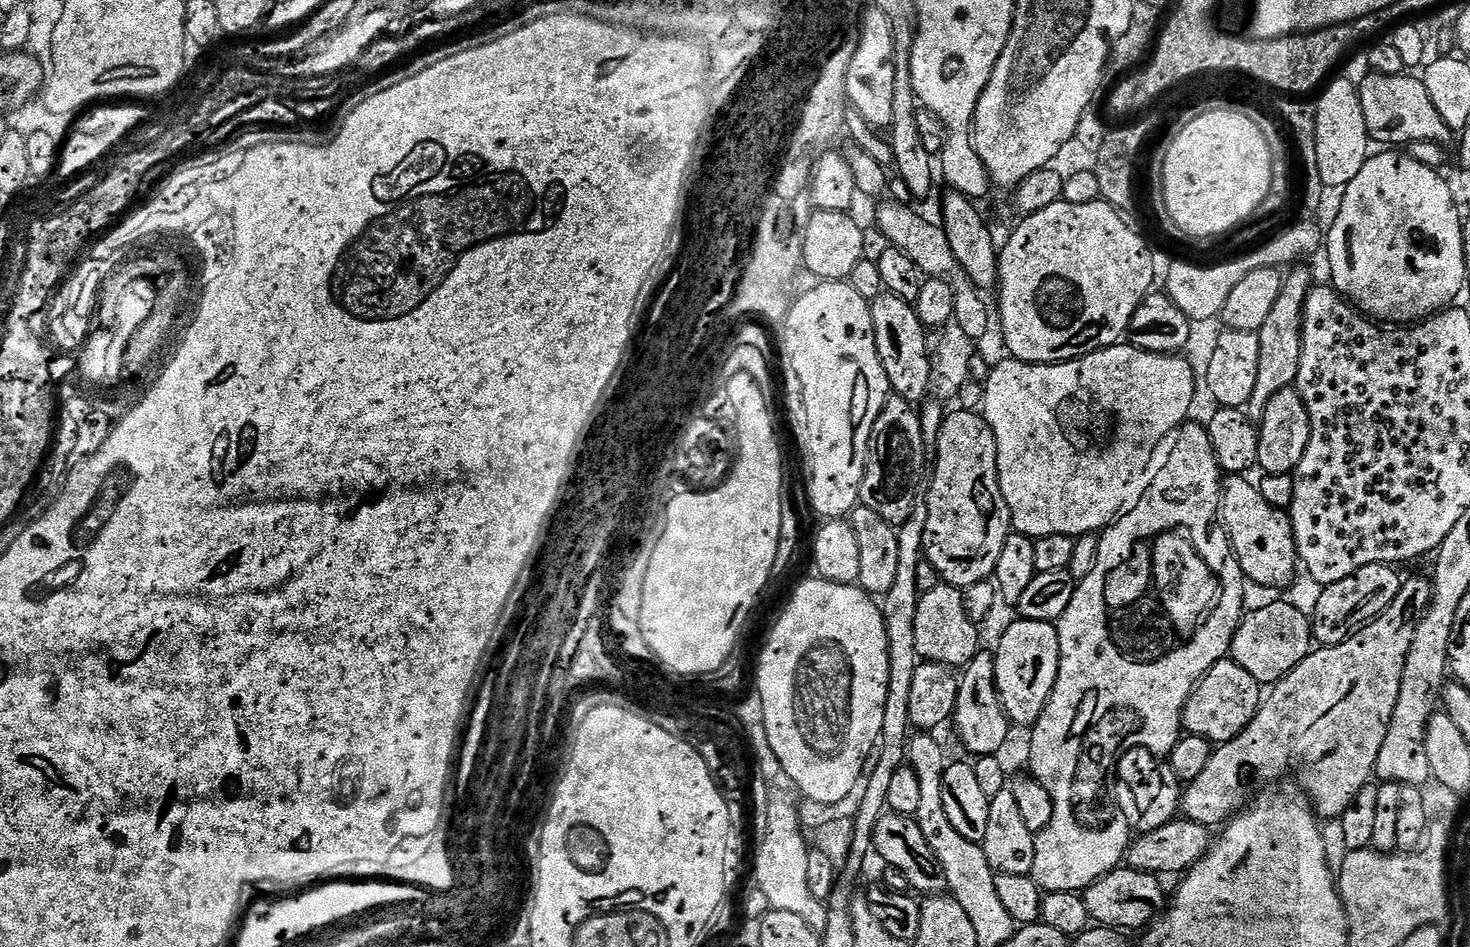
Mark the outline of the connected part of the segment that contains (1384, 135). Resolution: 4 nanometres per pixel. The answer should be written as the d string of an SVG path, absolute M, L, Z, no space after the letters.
M1368 74L1364 81L1359 81L1358 91L1362 104L1362 114L1366 118L1366 130L1373 141L1380 146L1407 146L1419 140L1432 140L1441 146L1453 139L1454 133L1442 122L1430 94L1426 94L1423 79L1416 74L1383 76Z

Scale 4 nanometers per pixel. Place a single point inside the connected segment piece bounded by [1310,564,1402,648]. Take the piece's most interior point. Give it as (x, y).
(1345, 606)

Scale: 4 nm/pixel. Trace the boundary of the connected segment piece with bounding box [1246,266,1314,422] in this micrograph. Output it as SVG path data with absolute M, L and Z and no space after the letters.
M1296 266L1292 273L1284 276L1284 285L1280 291L1278 302L1274 302L1274 310L1262 322L1259 330L1258 342L1258 380L1254 382L1254 392L1250 394L1250 402L1246 411L1253 421L1259 422L1266 410L1266 402L1278 394L1278 390L1286 390L1293 387L1298 374L1298 362L1300 361L1300 326L1304 321L1304 302L1308 292L1314 287L1314 280L1304 266Z

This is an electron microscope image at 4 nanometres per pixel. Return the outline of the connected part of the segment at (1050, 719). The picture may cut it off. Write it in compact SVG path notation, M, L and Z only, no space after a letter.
M1185 422L1180 425L1175 433L1174 439L1171 441L1172 449L1168 452L1168 457L1164 460L1164 465L1156 472L1156 477L1152 480L1152 485L1144 492L1144 497L1133 503L1121 515L1115 524L1109 524L1100 536L1100 545L1098 546L1098 554L1094 566L1090 570L1090 574L1086 574L1086 578L1079 581L1076 585L1076 593L1074 598L1070 598L1070 606L1066 606L1066 610L1061 614L1056 629L1058 630L1058 646L1060 647L1060 661L1058 662L1058 678L1054 682L1054 690L1050 694L1050 698L1046 702L1046 706L1042 710L1042 714L1036 719L1035 724L1031 725L1032 741L1028 744L1028 764L1030 774L1038 782L1042 782L1042 786L1046 788L1050 794L1054 806L1054 816L1050 818L1050 826L1046 826L1046 830L1035 833L1036 845L1034 846L1034 866L1032 867L1031 878L1045 893L1050 892L1075 892L1083 893L1085 888L1094 883L1098 878L1102 878L1108 872L1121 867L1125 863L1128 854L1128 845L1134 839L1134 829L1128 822L1128 817L1124 815L1117 797L1114 795L1114 780L1110 773L1115 769L1117 757L1112 756L1112 744L1125 744L1125 749L1145 748L1147 752L1153 752L1156 756L1166 758L1174 750L1174 746L1180 740L1182 735L1182 721L1184 718L1184 706L1188 701L1188 696L1196 688L1196 683L1210 670L1210 666L1217 664L1219 660L1225 659L1231 653L1232 639L1236 633L1233 624L1094 624L1094 614L1098 612L1098 604L1100 604L1100 596L1094 594L1098 590L1098 574L1102 572L1098 570L1104 564L1104 560L1110 562L1110 558L1114 556L1114 552L1122 552L1122 548L1128 546L1128 542L1134 540L1134 536L1138 536L1140 532L1148 532L1150 528L1156 528L1156 524L1164 524L1164 526L1174 526L1174 524L1182 524L1182 536L1184 540L1196 540L1200 552L1204 554L1204 558L1216 568L1216 570L1234 570L1239 572L1240 564L1236 561L1236 556L1232 552L1232 544L1228 541L1228 532L1225 530L1223 523L1218 519L1220 515L1220 482L1222 473L1218 462L1214 458L1214 452L1210 446L1210 438L1208 437L1208 429L1203 423L1192 424L1193 422Z

